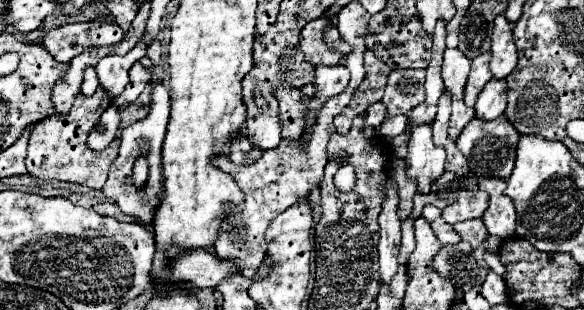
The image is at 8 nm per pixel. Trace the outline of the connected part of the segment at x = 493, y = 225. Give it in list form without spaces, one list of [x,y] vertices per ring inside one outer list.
[[[480,178],[478,186],[490,194],[490,206],[482,216],[488,234],[496,234],[500,238],[512,236],[516,230],[516,212],[512,208],[512,200],[504,196],[506,182],[500,178]]]

